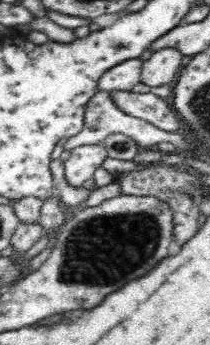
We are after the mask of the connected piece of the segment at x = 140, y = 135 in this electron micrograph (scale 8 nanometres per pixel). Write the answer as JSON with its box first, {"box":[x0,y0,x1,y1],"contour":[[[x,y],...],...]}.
{"box":[65,91,194,155],"contour":[[[98,91],[87,104],[87,109],[84,116],[83,130],[74,136],[71,136],[65,143],[65,150],[75,149],[84,145],[93,145],[103,142],[105,138],[110,135],[124,134],[130,139],[136,141],[142,148],[151,148],[160,144],[160,142],[171,142],[178,150],[178,152],[190,155],[194,146],[190,142],[186,142],[184,136],[175,134],[174,132],[165,132],[154,127],[149,122],[134,118],[118,109],[112,101],[109,92]]]}

